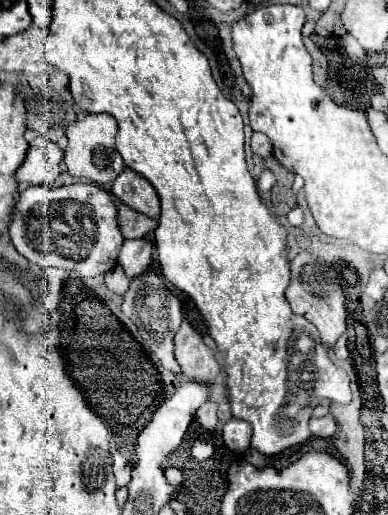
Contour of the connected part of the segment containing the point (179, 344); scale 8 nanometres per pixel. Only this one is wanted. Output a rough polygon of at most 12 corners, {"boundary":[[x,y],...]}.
{"boundary":[[183,321],[175,359],[189,379],[215,381],[221,373],[203,337]]}

